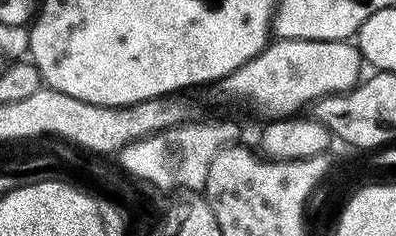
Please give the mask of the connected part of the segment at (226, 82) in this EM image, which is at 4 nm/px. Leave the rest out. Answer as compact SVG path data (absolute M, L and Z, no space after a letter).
M275 39L261 50L251 61L245 62L218 80L217 89L227 99L251 103L264 118L290 118L301 107L310 106L328 95L345 94L360 82L359 69L363 67L361 53L356 44L348 40L339 42L299 41L298 39Z

